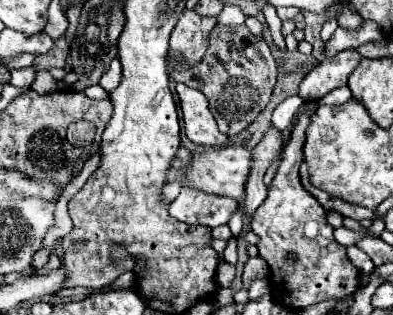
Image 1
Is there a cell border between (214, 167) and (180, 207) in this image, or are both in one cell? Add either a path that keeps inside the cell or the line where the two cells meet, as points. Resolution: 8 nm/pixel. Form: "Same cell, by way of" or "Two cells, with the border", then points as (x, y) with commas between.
Two cells, with the border (181, 188), (192, 188), (196, 191), (203, 191), (212, 195), (231, 197), (237, 203), (237, 209), (234, 211), (233, 216), (231, 216), (228, 224)

